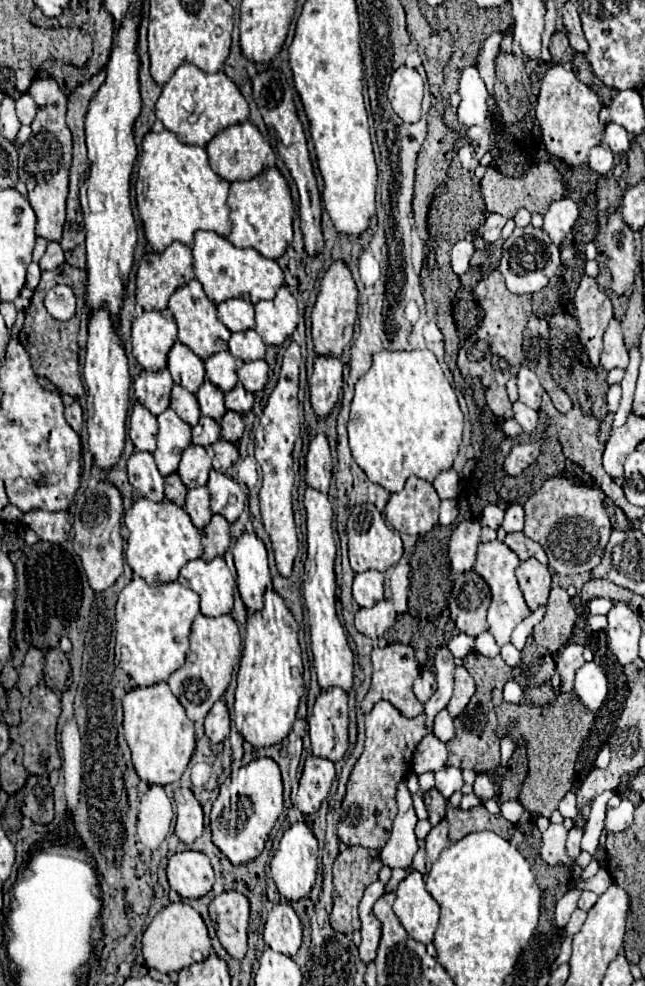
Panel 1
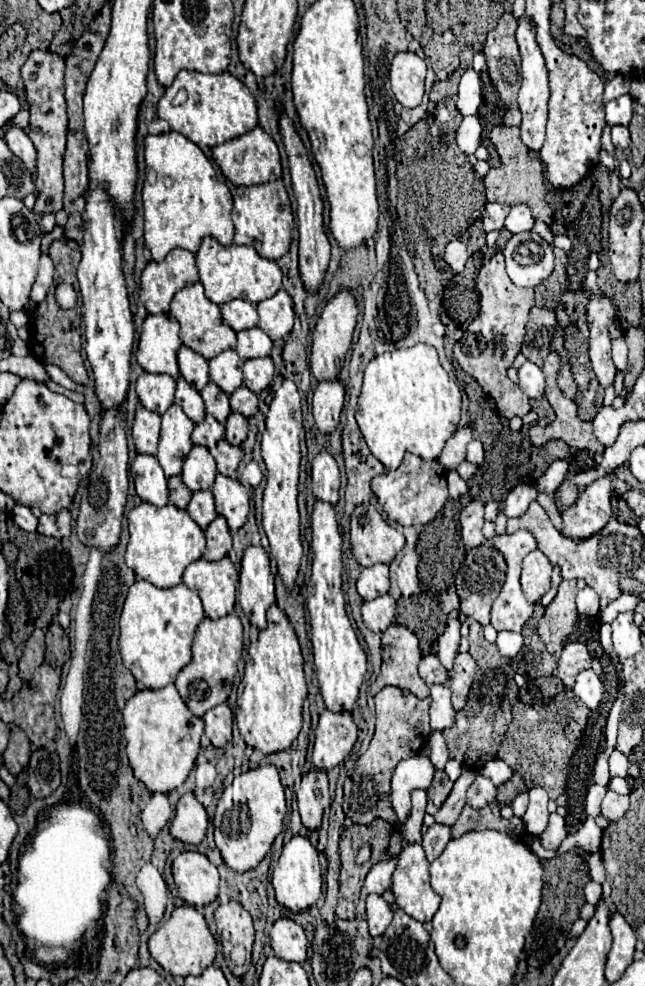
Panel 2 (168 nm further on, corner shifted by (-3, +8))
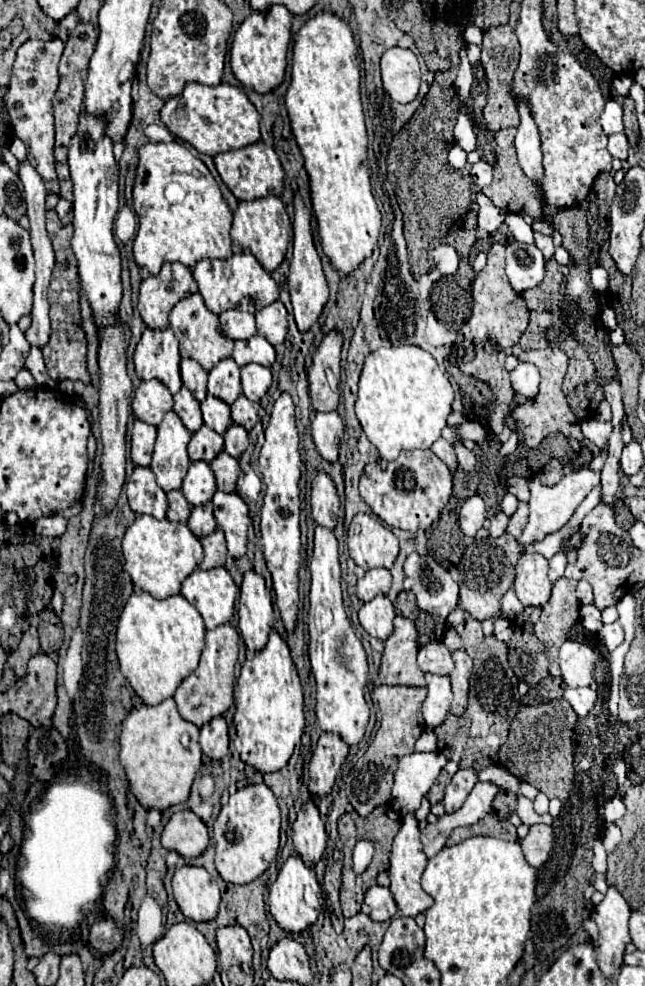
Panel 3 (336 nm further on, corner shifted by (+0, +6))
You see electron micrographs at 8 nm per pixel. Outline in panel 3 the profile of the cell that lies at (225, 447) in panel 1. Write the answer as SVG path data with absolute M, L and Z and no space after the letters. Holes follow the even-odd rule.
M223 450L221 454L217 454L217 458L211 460L211 468L217 478L217 488L225 492L233 492L239 476L239 462Z

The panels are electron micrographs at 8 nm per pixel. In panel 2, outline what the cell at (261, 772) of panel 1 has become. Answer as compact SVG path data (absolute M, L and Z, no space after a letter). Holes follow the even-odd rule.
M262 764L254 770L236 776L230 786L230 792L232 808L228 808L228 800L222 800L224 804L220 804L220 810L214 816L214 838L226 866L240 874L256 868L270 852L276 836L282 832L286 800L280 776L272 764ZM224 806L226 810L222 810Z

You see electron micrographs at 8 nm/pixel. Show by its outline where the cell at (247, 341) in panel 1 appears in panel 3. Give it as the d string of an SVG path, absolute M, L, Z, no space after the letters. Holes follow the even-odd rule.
M259 334L247 338L247 340L235 340L235 350L233 350L233 360L239 366L257 362L261 366L271 366L275 362L275 348Z

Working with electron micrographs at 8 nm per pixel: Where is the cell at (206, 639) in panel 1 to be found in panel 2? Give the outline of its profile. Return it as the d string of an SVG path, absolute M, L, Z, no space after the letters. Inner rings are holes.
M228 614L218 620L204 618L204 622L198 626L194 644L192 644L192 662L180 670L176 678L176 690L182 696L188 710L202 718L210 708L226 702L226 698L232 692L236 666L244 650L244 638L242 638L242 624L236 614Z

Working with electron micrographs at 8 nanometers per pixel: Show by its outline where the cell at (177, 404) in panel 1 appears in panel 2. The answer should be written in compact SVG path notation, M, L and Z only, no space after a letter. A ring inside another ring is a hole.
M184 378L178 380L178 388L176 388L176 400L178 406L182 406L182 410L186 412L186 416L194 422L200 424L200 420L204 420L206 410L204 410L204 400L200 396L198 390L194 390Z

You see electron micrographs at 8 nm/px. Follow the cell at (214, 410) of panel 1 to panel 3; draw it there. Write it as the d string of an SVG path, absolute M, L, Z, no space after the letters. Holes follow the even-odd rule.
M207 394L207 398L201 402L201 412L203 412L203 422L219 434L223 434L227 430L227 426L231 424L229 406L221 398Z

